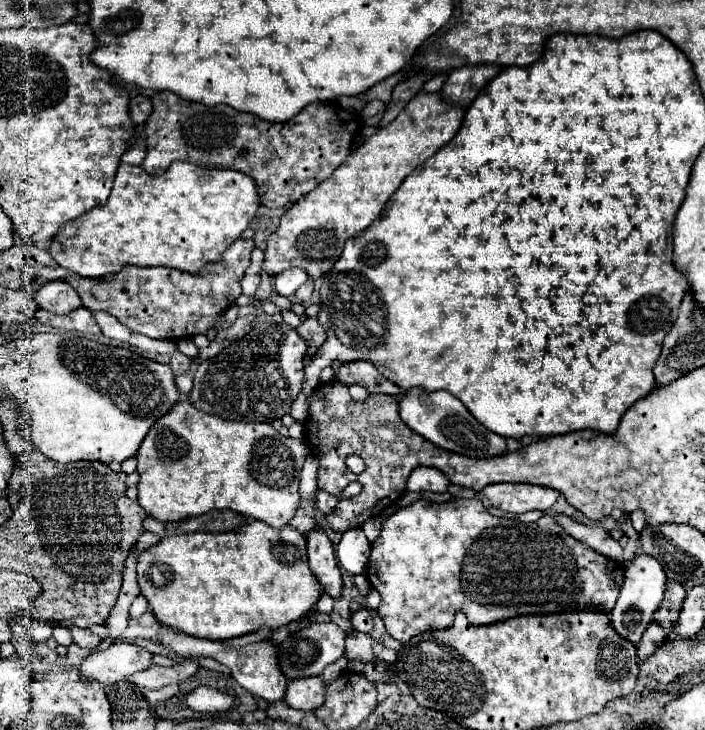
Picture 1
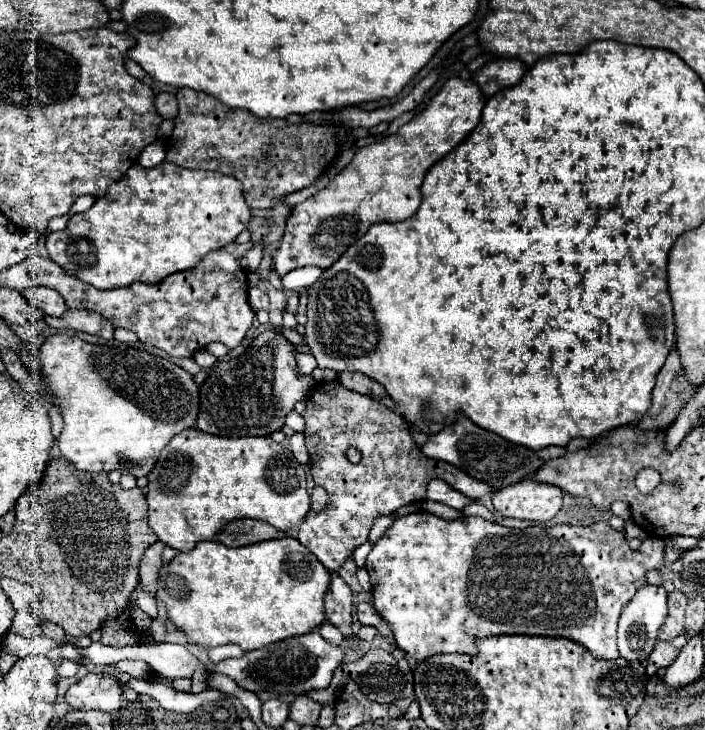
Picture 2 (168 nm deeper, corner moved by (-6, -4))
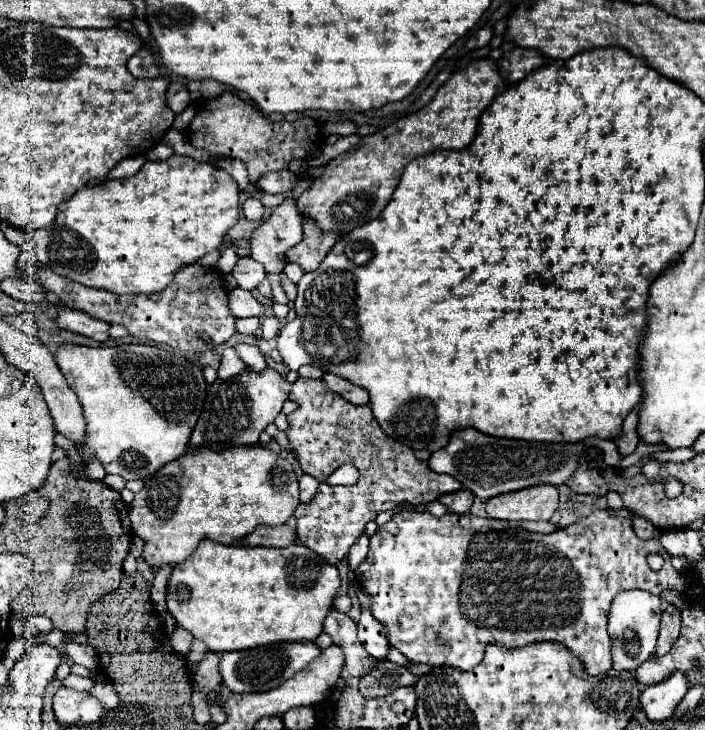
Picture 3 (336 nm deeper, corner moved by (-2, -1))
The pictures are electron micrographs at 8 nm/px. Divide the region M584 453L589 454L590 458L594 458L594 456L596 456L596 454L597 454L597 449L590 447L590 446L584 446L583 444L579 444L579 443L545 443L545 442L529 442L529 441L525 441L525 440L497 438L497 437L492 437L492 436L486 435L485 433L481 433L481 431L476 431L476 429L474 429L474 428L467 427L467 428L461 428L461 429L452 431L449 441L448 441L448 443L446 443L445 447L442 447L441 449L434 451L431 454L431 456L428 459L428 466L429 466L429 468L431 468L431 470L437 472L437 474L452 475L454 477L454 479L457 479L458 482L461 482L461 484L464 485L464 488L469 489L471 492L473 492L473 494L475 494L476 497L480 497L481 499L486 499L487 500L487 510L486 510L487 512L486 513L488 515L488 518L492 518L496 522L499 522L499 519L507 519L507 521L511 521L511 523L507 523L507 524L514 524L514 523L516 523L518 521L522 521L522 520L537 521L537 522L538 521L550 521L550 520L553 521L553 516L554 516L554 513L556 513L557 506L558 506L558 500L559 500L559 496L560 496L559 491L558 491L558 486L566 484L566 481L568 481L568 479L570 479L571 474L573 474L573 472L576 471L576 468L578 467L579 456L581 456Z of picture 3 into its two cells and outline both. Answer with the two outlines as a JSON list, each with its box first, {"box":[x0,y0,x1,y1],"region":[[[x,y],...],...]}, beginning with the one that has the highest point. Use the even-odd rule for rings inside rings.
[{"box":[428,427,597,499],"region":[[[467,427],[452,431],[445,447],[434,451],[428,466],[437,474],[452,475],[476,497],[492,499],[524,487],[540,484],[566,484],[578,467],[578,458],[587,453],[594,458],[597,449],[579,443],[545,443],[497,438]]]},{"box":[487,484,559,524],"region":[[[540,484],[540,485],[536,485],[536,486],[531,486],[531,487],[524,487],[524,489],[520,489],[517,491],[513,491],[510,493],[505,493],[505,494],[501,494],[501,495],[497,495],[495,497],[492,497],[492,499],[487,500],[487,515],[488,518],[492,518],[493,520],[495,520],[496,522],[499,522],[499,519],[507,519],[507,521],[511,521],[511,523],[507,523],[507,524],[514,524],[518,521],[522,521],[522,520],[526,520],[526,521],[553,521],[553,516],[554,513],[556,513],[557,510],[557,506],[558,506],[558,500],[559,500],[559,491],[558,491],[558,486],[554,486],[554,485],[550,485],[550,484]]]}]

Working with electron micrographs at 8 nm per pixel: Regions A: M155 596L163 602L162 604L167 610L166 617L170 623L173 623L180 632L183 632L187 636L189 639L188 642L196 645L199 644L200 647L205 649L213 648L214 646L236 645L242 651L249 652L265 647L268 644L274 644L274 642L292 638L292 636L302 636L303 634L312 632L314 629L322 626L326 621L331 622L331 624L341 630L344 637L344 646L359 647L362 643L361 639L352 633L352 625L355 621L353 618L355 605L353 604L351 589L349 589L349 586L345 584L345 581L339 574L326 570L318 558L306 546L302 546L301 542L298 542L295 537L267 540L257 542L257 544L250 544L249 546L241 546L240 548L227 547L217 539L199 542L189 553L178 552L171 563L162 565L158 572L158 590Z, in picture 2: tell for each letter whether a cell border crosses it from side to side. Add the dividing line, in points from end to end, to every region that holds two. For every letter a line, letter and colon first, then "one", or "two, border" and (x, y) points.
A: two, border (332, 573), (329, 587), (323, 598), (326, 620)

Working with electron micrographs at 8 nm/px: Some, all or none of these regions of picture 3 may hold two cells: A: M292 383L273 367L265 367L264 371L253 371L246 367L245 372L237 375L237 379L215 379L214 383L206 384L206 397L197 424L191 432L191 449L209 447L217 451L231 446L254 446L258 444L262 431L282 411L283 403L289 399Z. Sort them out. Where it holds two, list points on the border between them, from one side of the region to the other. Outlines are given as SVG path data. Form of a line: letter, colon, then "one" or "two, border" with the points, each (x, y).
A: one

